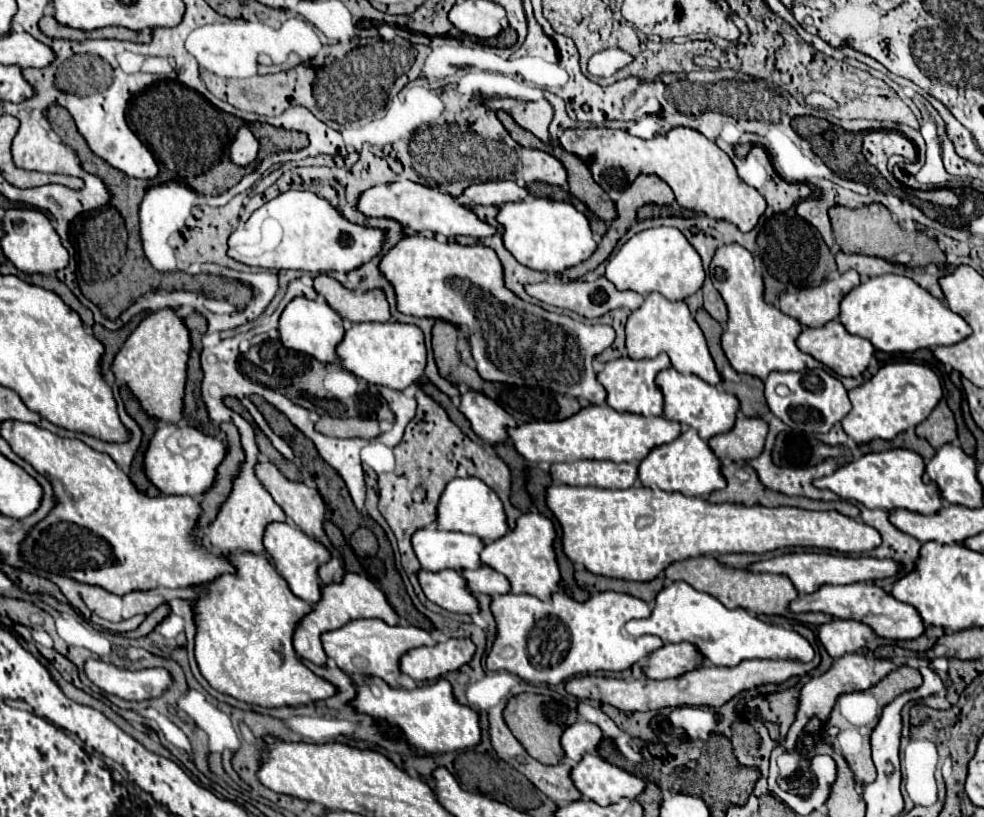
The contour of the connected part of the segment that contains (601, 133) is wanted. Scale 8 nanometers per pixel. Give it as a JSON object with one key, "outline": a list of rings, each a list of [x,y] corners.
{"outline":[[[675,127],[669,133],[657,135],[649,141],[633,137],[621,129],[565,129],[559,135],[559,143],[573,155],[593,159],[591,173],[599,187],[601,183],[611,183],[615,185],[611,191],[623,191],[641,173],[657,175],[673,189],[681,207],[715,219],[725,219],[741,231],[751,231],[767,205],[761,193],[737,175],[737,169],[727,153],[695,129]]]}

